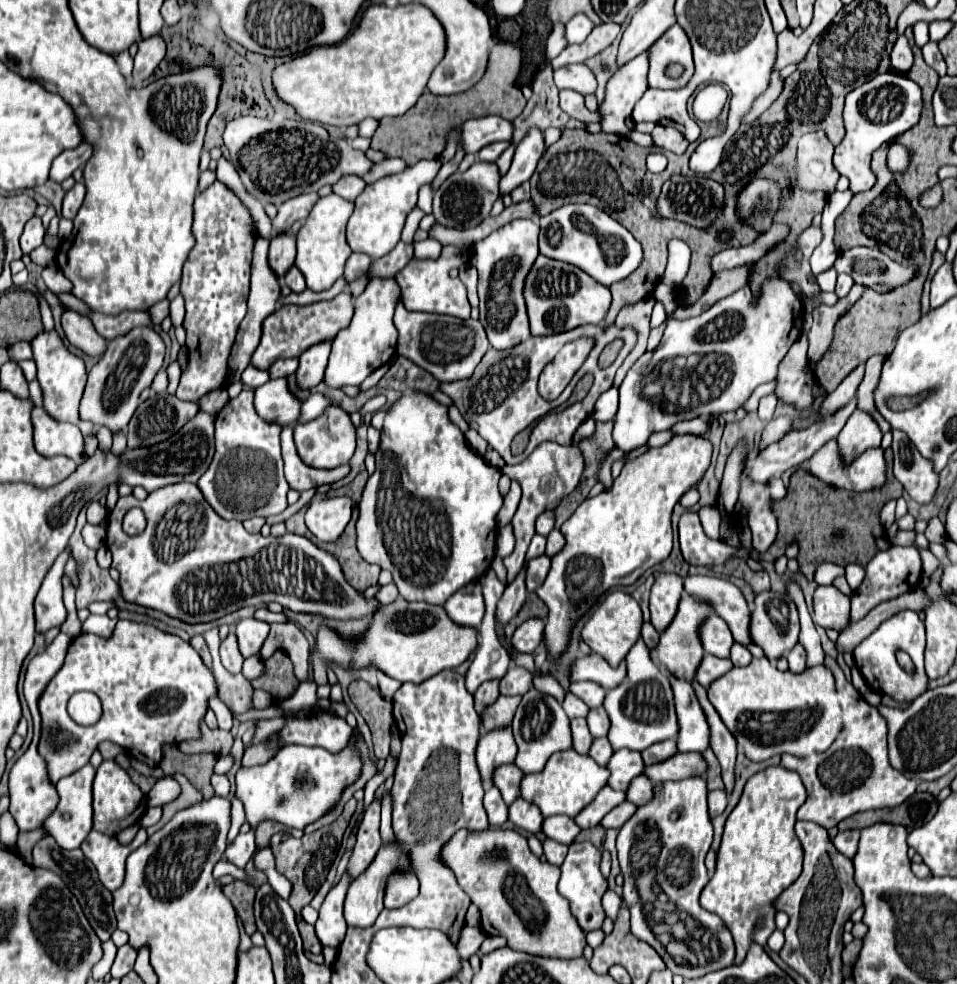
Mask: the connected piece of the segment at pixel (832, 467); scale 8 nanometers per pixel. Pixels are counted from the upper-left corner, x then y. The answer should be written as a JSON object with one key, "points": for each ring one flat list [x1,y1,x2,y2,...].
{"points":[[836,439,832,443,824,443,822,451,812,455,810,473,816,475,822,483,830,483,848,491,868,491,882,487,886,481,886,463,882,449,868,449,852,463,844,463,840,459]]}

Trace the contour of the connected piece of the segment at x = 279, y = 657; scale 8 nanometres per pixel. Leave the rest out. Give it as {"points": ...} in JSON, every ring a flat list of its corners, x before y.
{"points":[[276,651,264,663,264,673,260,677,252,679,250,683,254,689,268,691,276,701,288,699,298,687,298,679,292,673,292,663,282,651]]}

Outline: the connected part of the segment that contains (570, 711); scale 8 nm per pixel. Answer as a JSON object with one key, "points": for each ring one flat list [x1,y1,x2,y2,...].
{"points":[[566,693,564,701,562,701,562,707,564,707,564,711,566,711,566,715,570,719,574,719,574,717,586,717,586,713,590,711,588,705,582,699,574,697,572,693]]}

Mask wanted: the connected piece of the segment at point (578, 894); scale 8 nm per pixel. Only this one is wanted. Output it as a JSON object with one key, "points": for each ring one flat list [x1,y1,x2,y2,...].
{"points":[[590,841,572,843,564,863,560,865,560,869,562,869,562,877,560,877,560,883,558,883,558,891,560,891,562,897,566,897,570,901,570,911,576,917,578,925,584,931,600,929,602,921,606,917,600,899,602,899,604,891,608,889,608,881,600,873,600,849,596,849]]}

